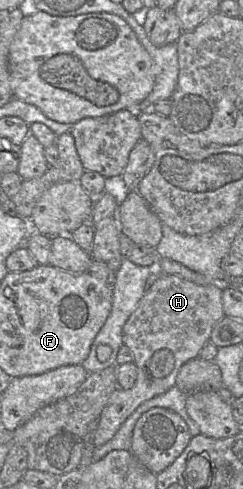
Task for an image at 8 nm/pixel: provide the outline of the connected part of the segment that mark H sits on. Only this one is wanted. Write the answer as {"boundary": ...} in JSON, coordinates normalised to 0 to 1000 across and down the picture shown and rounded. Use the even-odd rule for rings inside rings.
{"boundary":[[[658,560],[621,577],[556,636],[506,669],[506,706],[535,712],[564,751],[564,773],[543,793],[481,793],[453,810],[403,863],[387,910],[407,914],[465,896],[514,859],[593,822],[663,808],[724,787],[745,751],[782,734],[819,730],[844,703],[864,695],[877,669],[926,648],[918,595],[885,583],[815,583],[720,562]]]}

